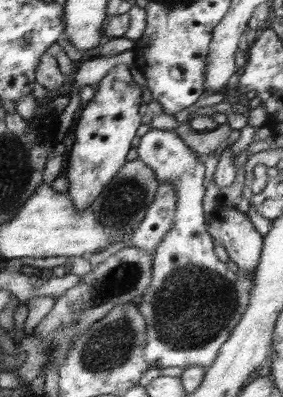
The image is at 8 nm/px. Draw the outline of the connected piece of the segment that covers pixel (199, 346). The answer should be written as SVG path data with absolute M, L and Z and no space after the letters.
M154 129L146 132L135 147L138 160L152 168L160 184L173 185L178 196L174 226L153 253L152 280L138 305L148 324L146 359L160 369L212 366L250 304L253 275L240 275L237 270L230 272L214 254L214 240L206 232L202 204L206 192L205 165L195 151L188 148L176 132Z

